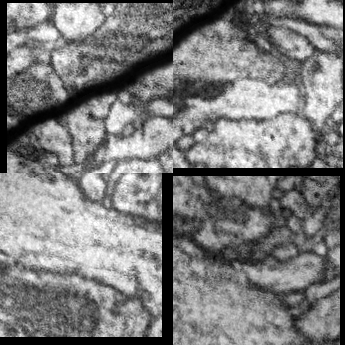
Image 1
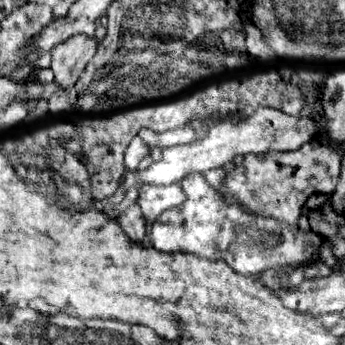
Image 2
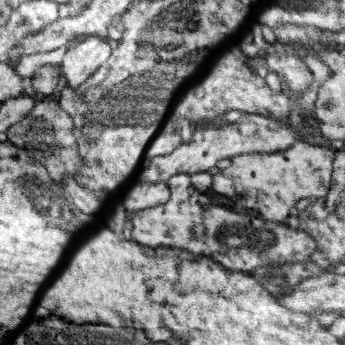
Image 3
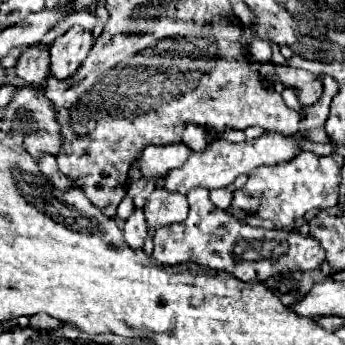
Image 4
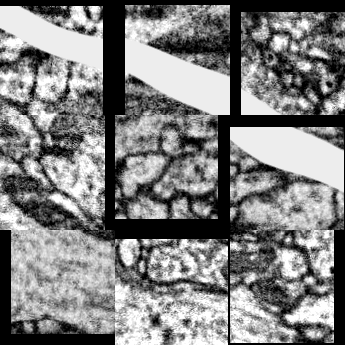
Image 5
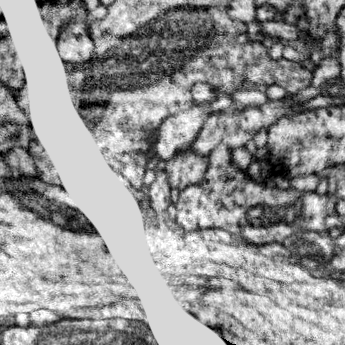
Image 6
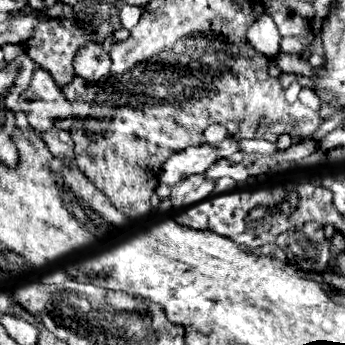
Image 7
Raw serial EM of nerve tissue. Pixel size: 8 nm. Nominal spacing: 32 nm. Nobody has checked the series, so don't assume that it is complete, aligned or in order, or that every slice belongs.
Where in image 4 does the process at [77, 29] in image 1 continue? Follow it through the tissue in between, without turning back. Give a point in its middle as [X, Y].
[69, 52]

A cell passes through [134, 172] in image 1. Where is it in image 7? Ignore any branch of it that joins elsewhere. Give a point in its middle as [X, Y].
[189, 192]

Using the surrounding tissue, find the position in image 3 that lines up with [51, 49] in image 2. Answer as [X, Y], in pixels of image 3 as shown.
[62, 44]

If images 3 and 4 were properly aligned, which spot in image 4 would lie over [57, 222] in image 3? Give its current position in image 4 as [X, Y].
[39, 205]

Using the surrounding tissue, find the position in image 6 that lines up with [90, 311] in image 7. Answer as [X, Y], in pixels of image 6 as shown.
[89, 341]

